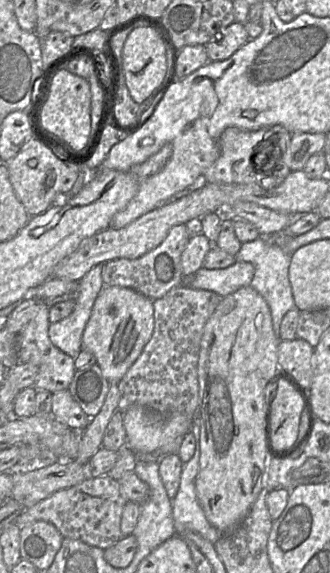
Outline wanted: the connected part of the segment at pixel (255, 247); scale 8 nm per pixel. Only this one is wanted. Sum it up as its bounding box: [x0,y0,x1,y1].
[235,237,295,337]

